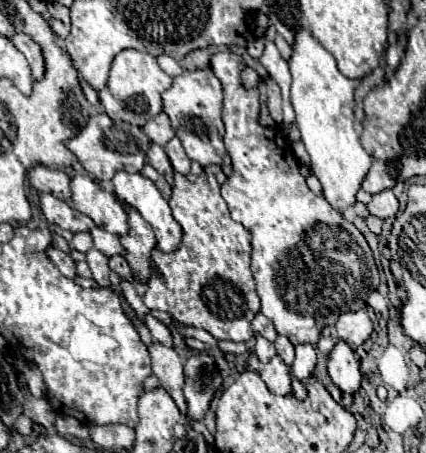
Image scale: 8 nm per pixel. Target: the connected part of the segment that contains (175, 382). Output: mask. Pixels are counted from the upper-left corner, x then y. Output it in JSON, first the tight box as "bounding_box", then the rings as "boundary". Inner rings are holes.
{"bounding_box":[148,343,186,415],"boundary":[[[152,343],[148,347],[152,357],[152,373],[160,379],[160,385],[172,395],[182,415],[186,415],[186,401],[182,395],[184,387],[184,373],[182,373],[182,359],[172,347],[164,347],[162,343]]]}

